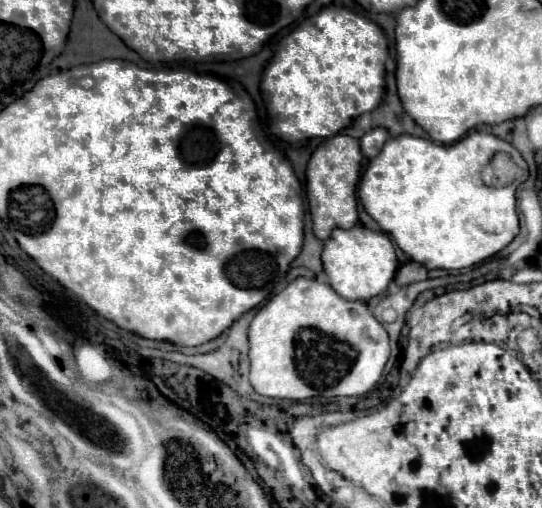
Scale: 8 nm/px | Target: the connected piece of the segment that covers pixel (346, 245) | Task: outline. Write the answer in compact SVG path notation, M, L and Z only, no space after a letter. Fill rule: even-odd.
M361 224L349 230L335 228L325 242L321 260L331 288L345 300L367 302L369 298L385 292L397 270L397 256L391 238L385 232L373 232Z

